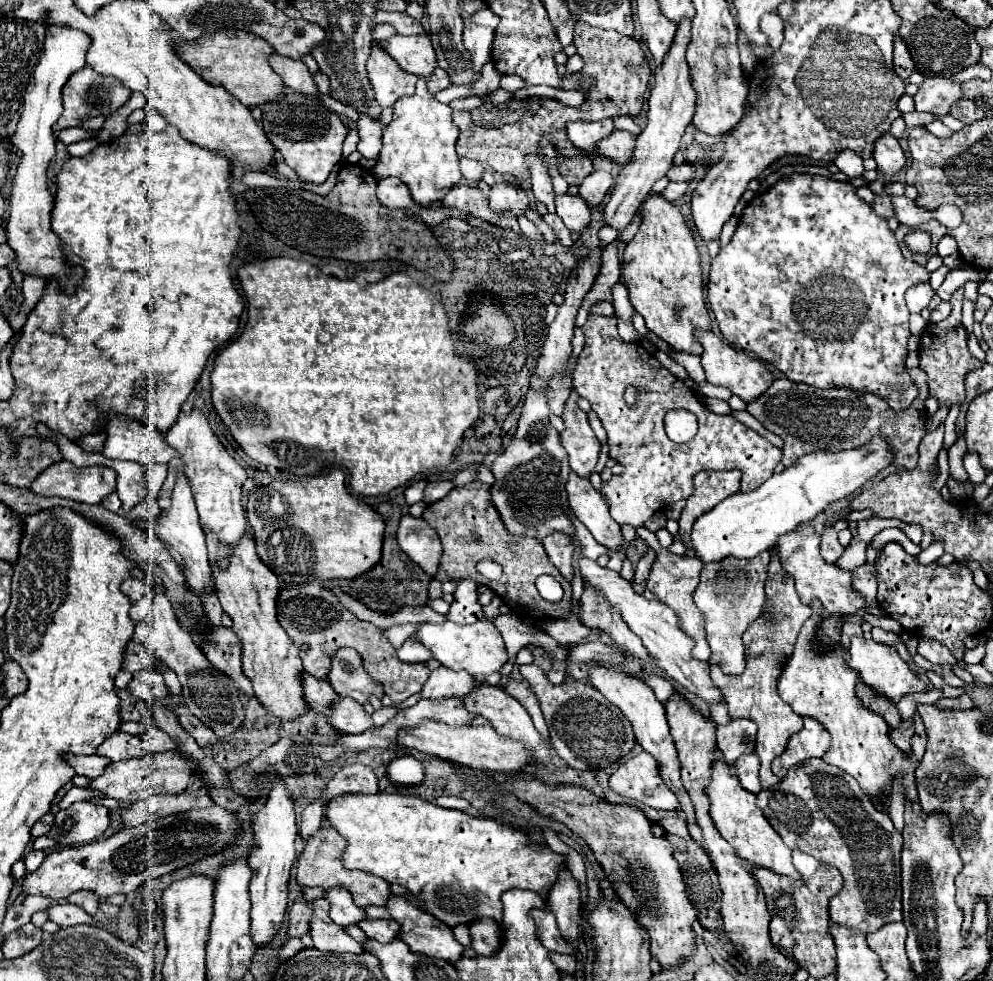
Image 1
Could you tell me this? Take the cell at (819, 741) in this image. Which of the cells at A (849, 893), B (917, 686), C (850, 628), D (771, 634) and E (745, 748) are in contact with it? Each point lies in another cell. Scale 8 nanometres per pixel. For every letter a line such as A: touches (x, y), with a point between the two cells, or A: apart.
A: touches (801, 764)
B: apart
C: apart
D: touches (784, 750)
E: apart

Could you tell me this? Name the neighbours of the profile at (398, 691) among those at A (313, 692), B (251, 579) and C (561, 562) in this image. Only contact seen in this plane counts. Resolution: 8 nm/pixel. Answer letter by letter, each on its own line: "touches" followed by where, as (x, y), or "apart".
A: touches (315, 678)
B: touches (287, 634)
C: apart

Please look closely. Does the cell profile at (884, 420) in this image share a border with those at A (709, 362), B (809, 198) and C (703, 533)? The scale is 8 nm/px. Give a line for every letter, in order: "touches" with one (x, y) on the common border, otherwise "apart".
A: touches (762, 393)
B: touches (863, 391)
C: touches (849, 448)

